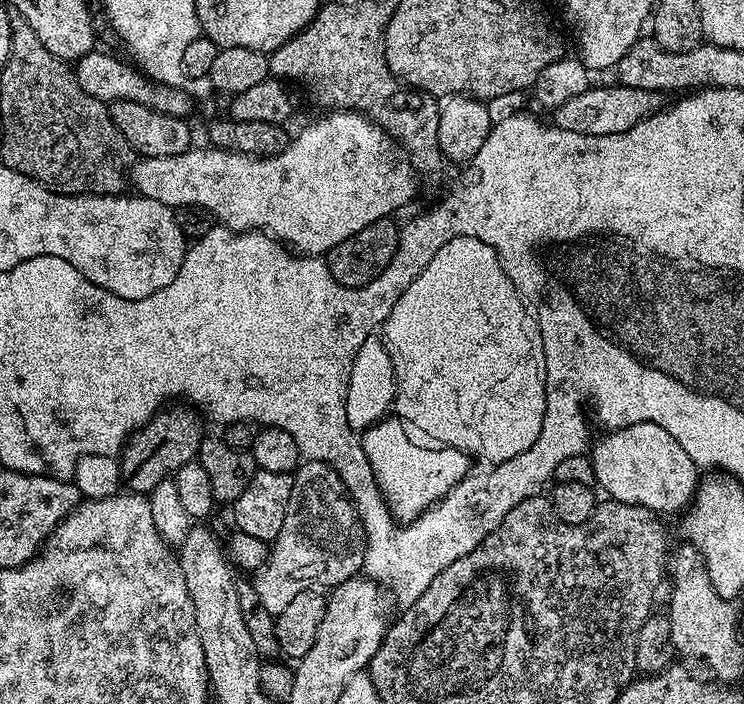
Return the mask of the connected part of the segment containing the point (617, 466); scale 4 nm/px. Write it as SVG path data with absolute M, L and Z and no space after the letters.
M635 423L634 426L613 429L597 445L593 445L590 459L595 472L596 484L603 488L607 497L626 502L628 505L640 505L657 514L664 512L679 513L687 509L699 487L700 470L695 462L683 450L682 446L662 426L656 423Z

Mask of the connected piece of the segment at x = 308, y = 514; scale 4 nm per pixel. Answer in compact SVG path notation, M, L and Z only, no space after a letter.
M309 460L301 463L292 478L290 506L286 510L286 522L278 530L278 538L271 541L270 555L265 564L255 573L254 583L261 606L272 617L278 615L298 594L313 590L331 590L336 585L353 579L364 567L365 537L360 525L359 514L348 497L342 478L329 464L321 460Z

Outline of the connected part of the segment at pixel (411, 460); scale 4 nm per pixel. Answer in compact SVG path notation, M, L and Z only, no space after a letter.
M385 418L363 430L360 445L366 450L370 475L379 486L393 520L406 525L420 516L416 513L416 443L407 436L405 425L396 418Z

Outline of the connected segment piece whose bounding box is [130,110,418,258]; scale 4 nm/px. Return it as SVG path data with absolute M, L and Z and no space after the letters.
M332 110L321 120L316 120L313 124L308 124L300 133L293 135L288 141L286 150L282 150L273 156L247 156L241 152L234 152L226 148L213 148L211 146L193 146L187 152L182 154L174 154L166 158L154 158L146 156L137 159L133 163L130 173L130 184L139 195L146 198L154 198L154 202L162 202L167 208L179 210L182 208L205 208L209 216L215 218L223 227L230 228L234 232L267 232L273 240L279 240L281 244L287 246L293 253L303 254L305 256L323 257L331 252L334 246L338 246L342 242L346 242L346 238L350 238L354 234L358 234L358 230L366 230L366 226L370 226L379 220L386 220L395 217L399 208L404 208L416 196L416 180L418 181L418 173L409 162L408 157L400 151L395 140L384 132L372 120L367 120L365 116L361 116L358 112L346 112L343 110Z

